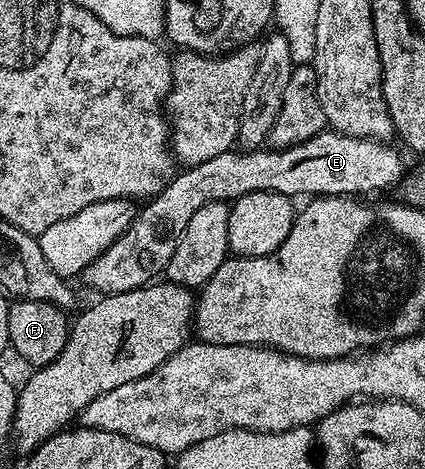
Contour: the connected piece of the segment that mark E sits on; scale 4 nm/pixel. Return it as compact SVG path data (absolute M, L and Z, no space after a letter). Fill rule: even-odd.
M327 130L291 148L263 146L257 150L231 150L208 158L208 162L183 167L160 194L149 197L137 209L128 230L83 270L81 283L98 292L94 294L111 296L157 281L165 273L168 262L172 262L184 226L208 202L233 202L253 192L279 192L291 198L358 198L366 194L362 192L380 192L394 183L395 187L403 179L404 171L402 156L392 144Z

